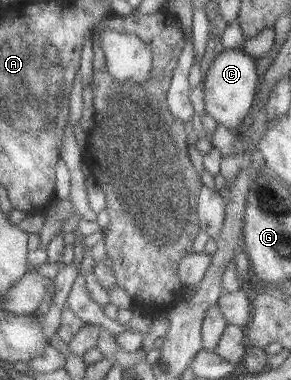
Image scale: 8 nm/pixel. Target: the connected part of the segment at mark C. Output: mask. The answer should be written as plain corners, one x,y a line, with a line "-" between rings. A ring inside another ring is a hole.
217,50
217,54
209,64
202,79
204,112
216,125
222,125
225,129
238,129
243,126
243,117
256,95
255,87
258,85
255,74
255,58
239,50

